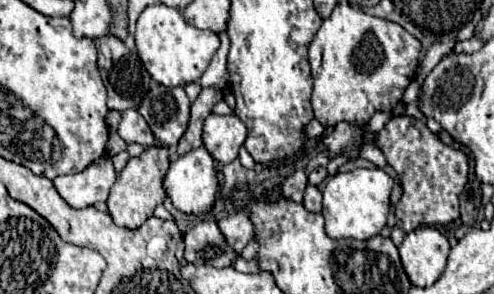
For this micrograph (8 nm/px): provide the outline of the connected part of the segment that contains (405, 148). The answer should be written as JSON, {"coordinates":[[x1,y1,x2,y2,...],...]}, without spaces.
{"coordinates":[[399,115,395,119,391,119,375,137,375,145,383,151,387,163,397,171,397,175,401,177,401,185,403,185,403,197,395,207,395,219,401,225,401,229,405,233,411,233,413,229,417,229,419,225,445,225,451,223,459,217,459,195,461,189,467,183,469,177,469,157,467,153,463,153,461,149,455,149,451,145,441,143,439,137,435,137,425,121,413,119,409,115]]}

